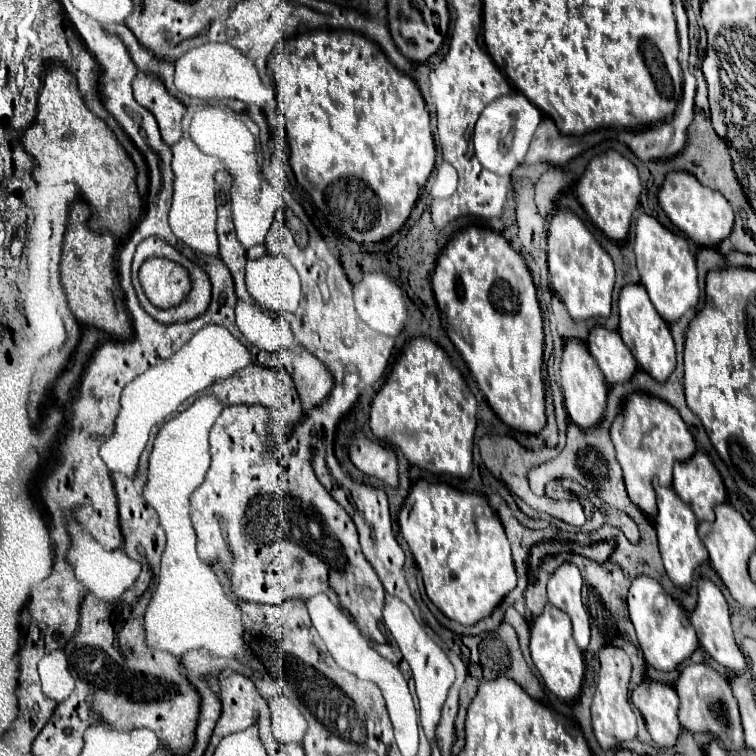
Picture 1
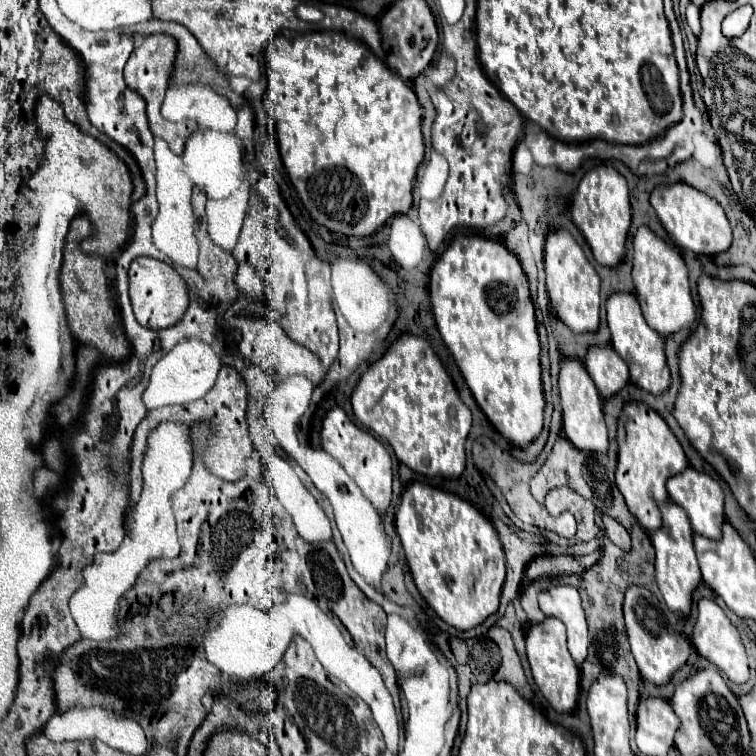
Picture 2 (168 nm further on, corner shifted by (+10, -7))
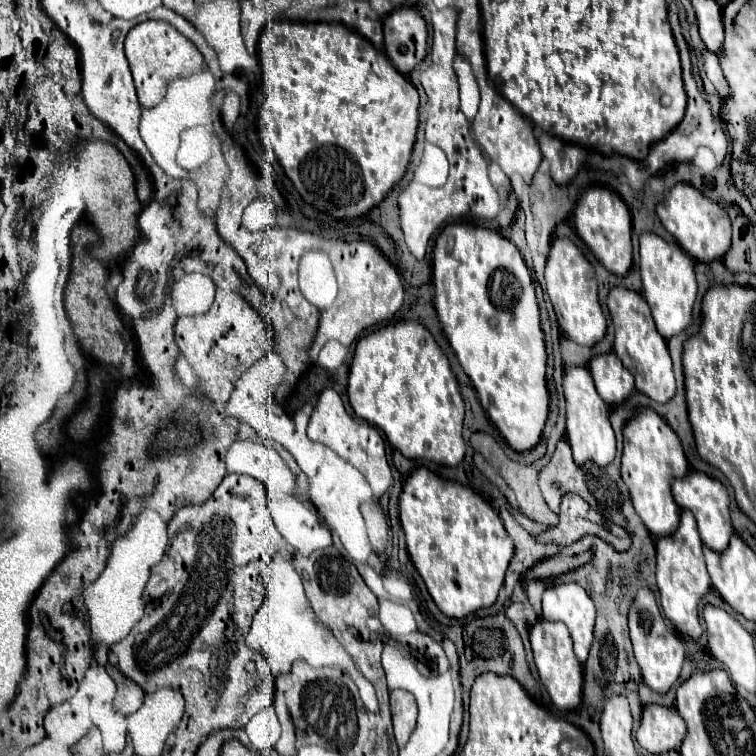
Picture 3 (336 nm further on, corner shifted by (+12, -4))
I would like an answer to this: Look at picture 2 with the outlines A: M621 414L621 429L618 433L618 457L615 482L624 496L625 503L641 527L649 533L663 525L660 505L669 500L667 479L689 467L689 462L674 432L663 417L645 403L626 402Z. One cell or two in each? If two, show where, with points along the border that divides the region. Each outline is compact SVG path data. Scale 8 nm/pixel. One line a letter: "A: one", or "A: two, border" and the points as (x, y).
A: one

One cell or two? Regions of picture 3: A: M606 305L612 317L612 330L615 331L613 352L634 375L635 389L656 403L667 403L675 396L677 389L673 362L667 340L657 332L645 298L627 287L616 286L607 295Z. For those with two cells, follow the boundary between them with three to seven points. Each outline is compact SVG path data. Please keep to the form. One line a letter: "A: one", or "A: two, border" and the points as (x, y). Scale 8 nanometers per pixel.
A: one

